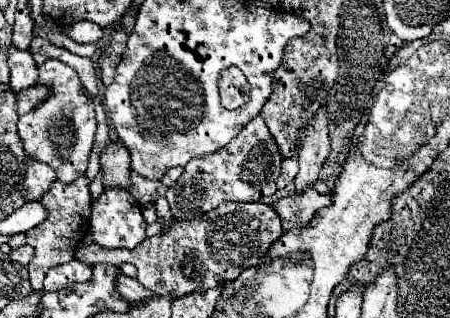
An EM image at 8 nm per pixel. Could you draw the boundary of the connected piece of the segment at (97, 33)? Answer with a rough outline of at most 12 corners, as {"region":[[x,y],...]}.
{"region":[[85,21],[65,27],[63,33],[79,45],[97,43],[103,29]]}

